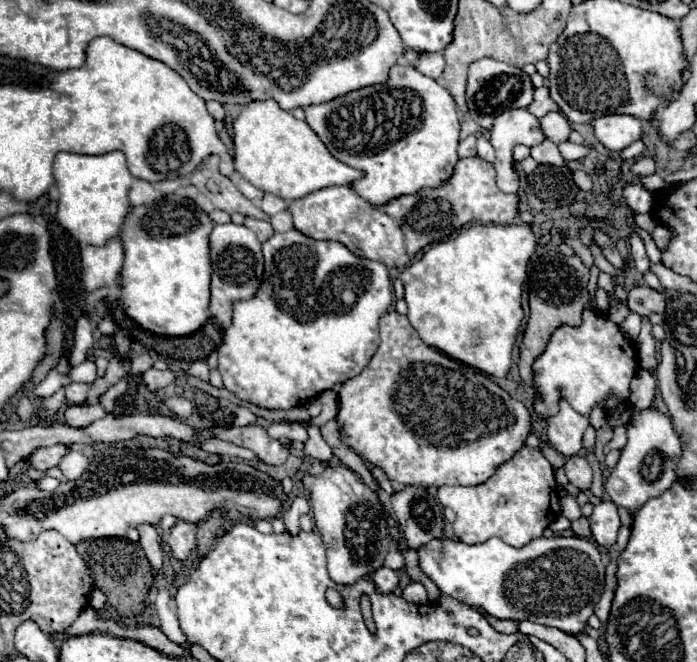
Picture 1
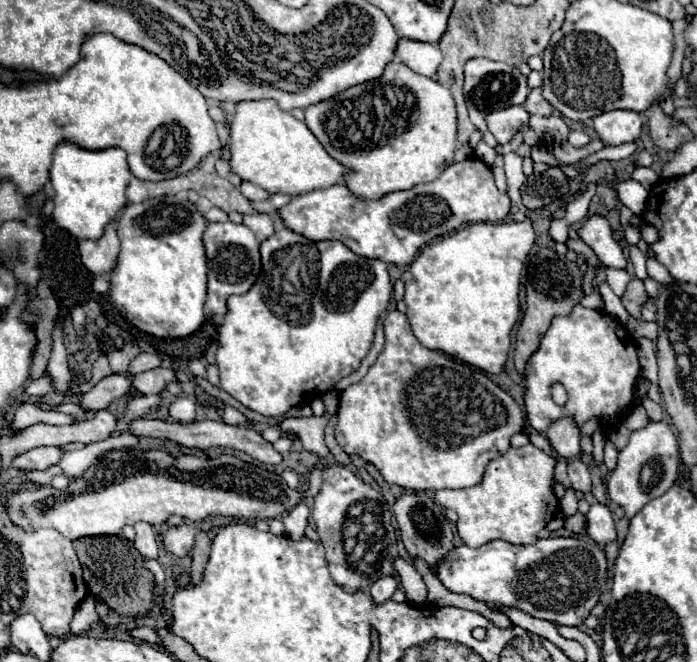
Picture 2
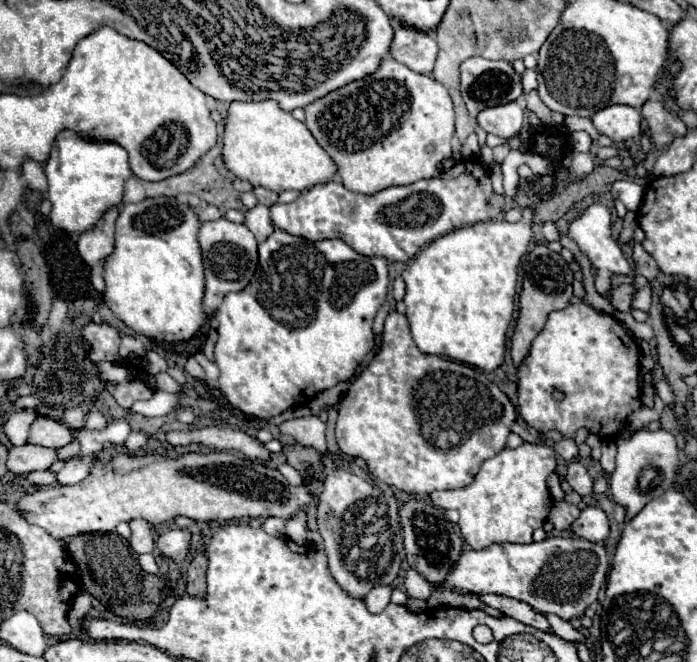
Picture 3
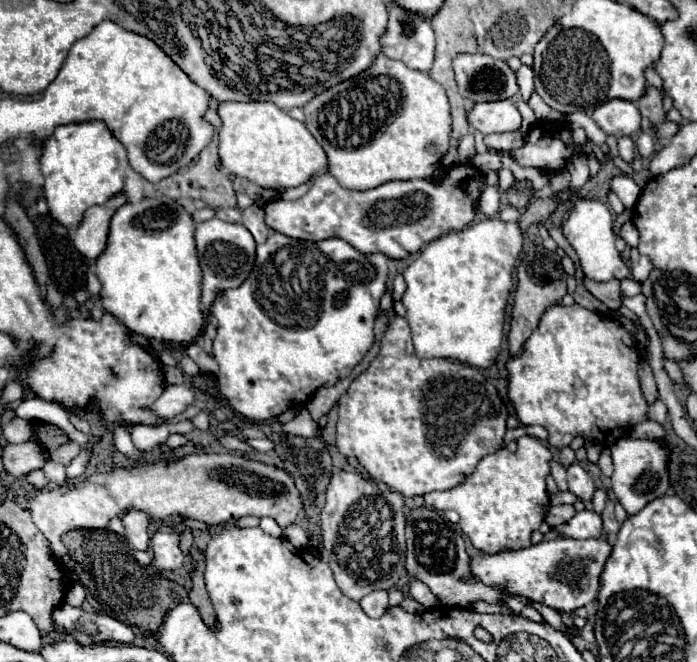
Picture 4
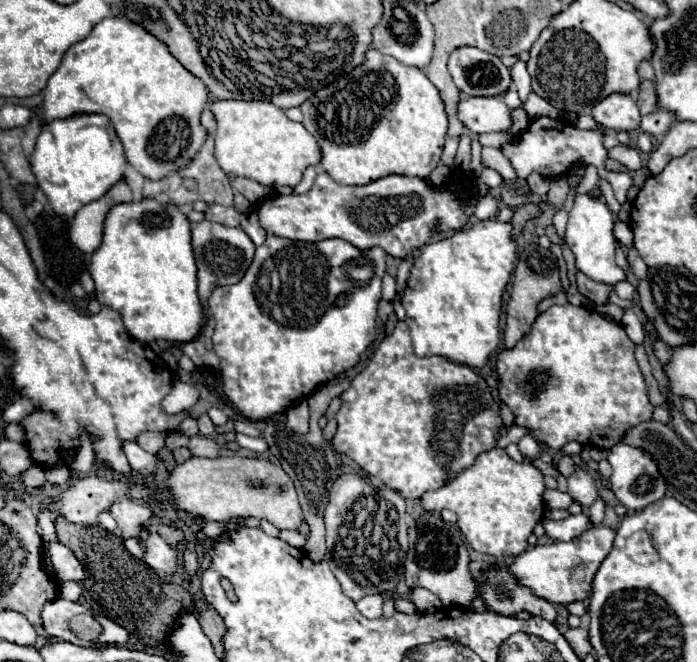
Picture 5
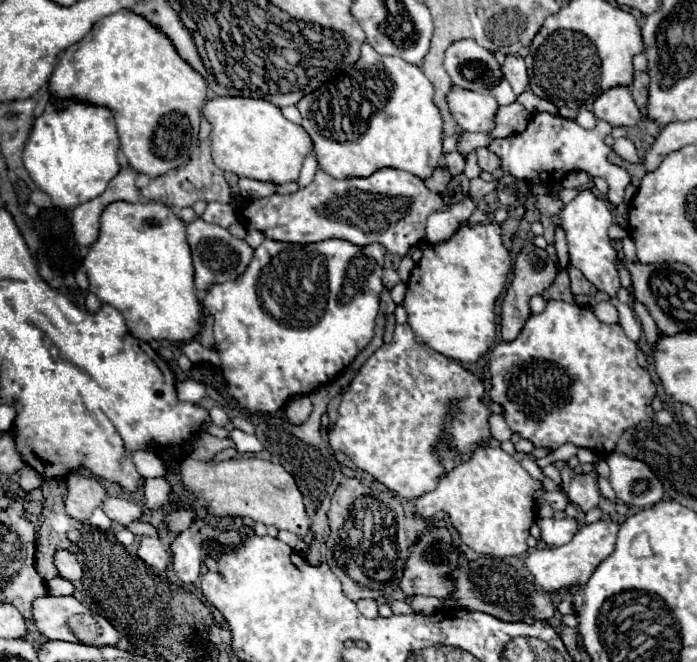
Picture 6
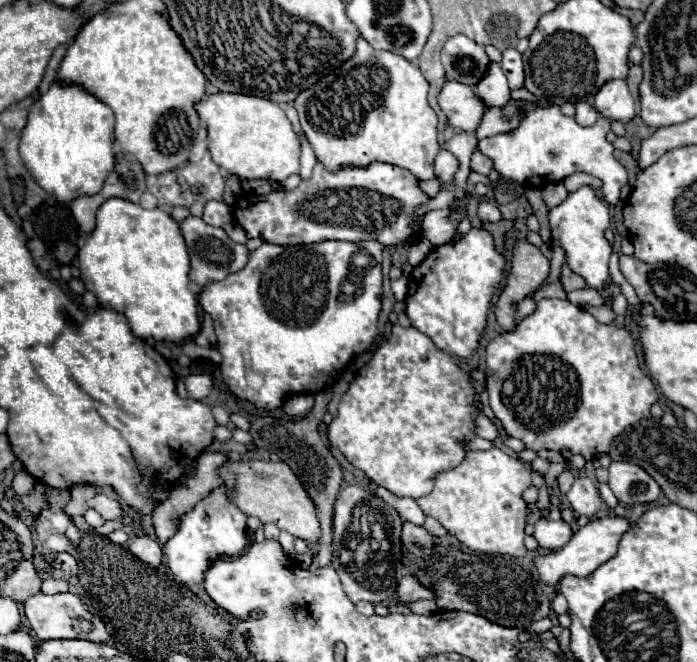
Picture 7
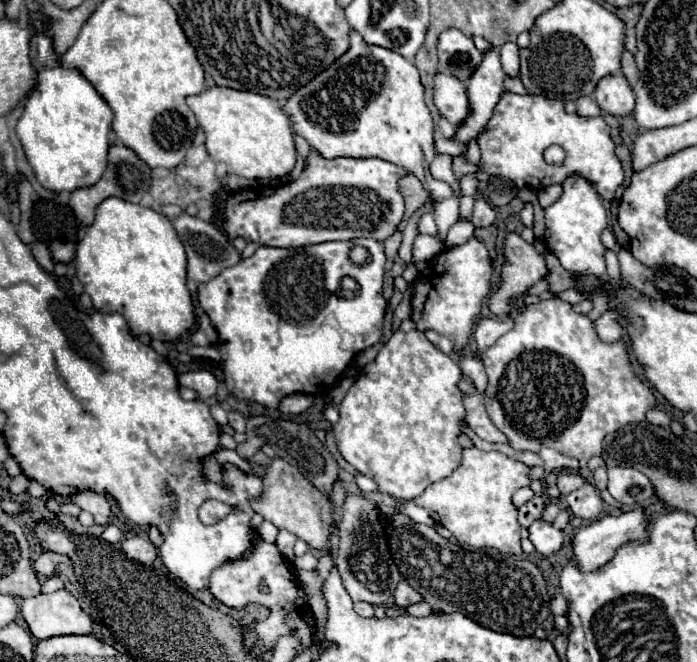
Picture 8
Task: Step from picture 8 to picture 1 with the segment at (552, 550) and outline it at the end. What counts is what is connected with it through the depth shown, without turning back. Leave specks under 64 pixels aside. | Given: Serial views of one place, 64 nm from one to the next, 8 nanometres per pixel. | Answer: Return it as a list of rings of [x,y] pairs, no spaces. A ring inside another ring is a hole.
[[[598,502],[594,506],[594,512],[590,516],[590,530],[594,540],[600,546],[610,548],[616,544],[616,534],[620,528],[620,516],[616,510],[616,504],[612,502]]]

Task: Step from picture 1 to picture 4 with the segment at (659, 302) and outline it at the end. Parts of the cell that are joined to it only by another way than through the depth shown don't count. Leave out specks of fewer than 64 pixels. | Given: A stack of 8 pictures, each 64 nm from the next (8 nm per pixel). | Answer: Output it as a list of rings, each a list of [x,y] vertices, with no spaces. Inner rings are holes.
[[[584,278],[584,286],[594,298],[598,298],[610,310],[616,310],[620,306],[620,282],[618,280],[594,282],[590,278]]]

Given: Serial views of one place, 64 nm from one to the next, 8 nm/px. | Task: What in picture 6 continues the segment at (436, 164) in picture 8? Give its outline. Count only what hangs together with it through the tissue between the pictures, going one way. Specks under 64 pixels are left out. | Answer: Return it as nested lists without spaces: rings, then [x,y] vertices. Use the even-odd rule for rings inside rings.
[[[448,152],[448,154],[444,154],[442,168],[448,170],[450,176],[456,176],[456,174],[460,174],[464,170],[464,158],[458,152]]]

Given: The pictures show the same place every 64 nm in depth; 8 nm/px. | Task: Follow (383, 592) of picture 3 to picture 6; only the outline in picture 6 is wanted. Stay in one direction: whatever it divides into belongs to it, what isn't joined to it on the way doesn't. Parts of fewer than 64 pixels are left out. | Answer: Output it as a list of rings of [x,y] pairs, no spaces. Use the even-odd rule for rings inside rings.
[[[358,600],[356,606],[366,618],[376,618],[378,616],[378,604],[374,600]]]

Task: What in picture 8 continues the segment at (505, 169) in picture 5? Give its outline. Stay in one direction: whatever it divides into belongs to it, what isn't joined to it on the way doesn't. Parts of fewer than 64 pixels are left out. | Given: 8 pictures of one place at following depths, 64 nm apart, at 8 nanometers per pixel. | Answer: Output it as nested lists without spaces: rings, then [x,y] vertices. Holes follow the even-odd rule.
[[[452,158],[452,170],[454,170],[454,176],[460,180],[464,174],[470,174],[470,172],[476,172],[476,166],[472,164],[466,164],[462,158]]]

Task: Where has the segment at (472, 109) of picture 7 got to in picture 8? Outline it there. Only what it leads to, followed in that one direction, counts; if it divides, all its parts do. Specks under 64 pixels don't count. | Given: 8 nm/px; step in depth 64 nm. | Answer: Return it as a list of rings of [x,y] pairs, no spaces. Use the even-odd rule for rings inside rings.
[[[438,72],[434,76],[434,104],[444,118],[454,126],[468,114],[468,98],[464,92],[464,82],[456,76]]]

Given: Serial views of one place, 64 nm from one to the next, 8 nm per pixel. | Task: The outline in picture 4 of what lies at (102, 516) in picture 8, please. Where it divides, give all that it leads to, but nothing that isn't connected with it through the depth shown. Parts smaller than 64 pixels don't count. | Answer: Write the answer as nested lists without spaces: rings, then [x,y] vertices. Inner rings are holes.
[[[130,508],[120,516],[120,520],[122,520],[122,526],[126,530],[124,538],[130,542],[130,546],[134,546],[138,550],[146,550],[148,542],[150,542],[150,536],[148,536],[150,518],[148,518],[148,514]]]

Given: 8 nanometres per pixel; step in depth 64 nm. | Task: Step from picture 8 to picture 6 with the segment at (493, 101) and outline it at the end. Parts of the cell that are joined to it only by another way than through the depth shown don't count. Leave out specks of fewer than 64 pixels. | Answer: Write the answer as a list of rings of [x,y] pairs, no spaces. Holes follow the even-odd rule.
[[[500,78],[498,84],[492,86],[488,92],[490,92],[492,96],[496,96],[498,104],[502,104],[502,106],[508,106],[508,104],[512,104],[512,102],[516,100],[516,94],[512,92],[512,88],[510,88],[510,84],[508,84],[506,78]]]

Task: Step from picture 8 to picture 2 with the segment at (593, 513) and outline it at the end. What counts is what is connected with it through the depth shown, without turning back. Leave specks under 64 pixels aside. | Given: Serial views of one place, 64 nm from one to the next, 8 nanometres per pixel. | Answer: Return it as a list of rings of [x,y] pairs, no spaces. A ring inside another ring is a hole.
[[[574,458],[574,460],[568,462],[568,478],[570,478],[572,488],[574,488],[576,492],[584,492],[584,494],[586,494],[586,492],[592,490],[590,470],[588,470],[588,466],[586,466],[582,460]]]

